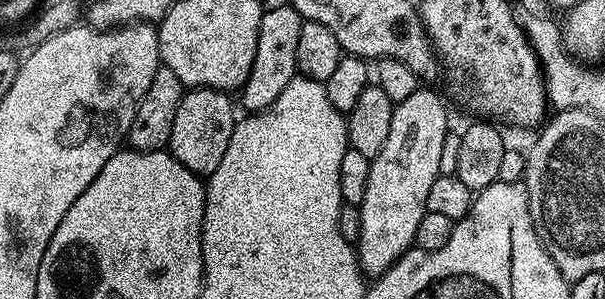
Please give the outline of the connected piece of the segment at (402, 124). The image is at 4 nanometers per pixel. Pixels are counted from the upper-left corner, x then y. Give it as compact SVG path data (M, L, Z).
M421 87L409 95L409 99L398 102L393 111L393 123L389 123L389 136L385 138L385 147L371 158L369 183L365 186L365 199L358 206L360 211L360 235L357 242L359 265L364 274L378 275L383 273L401 255L415 244L417 226L428 212L427 200L429 187L441 176L441 147L445 147L445 139L449 132L447 126L447 109L439 102L437 94L431 87Z

